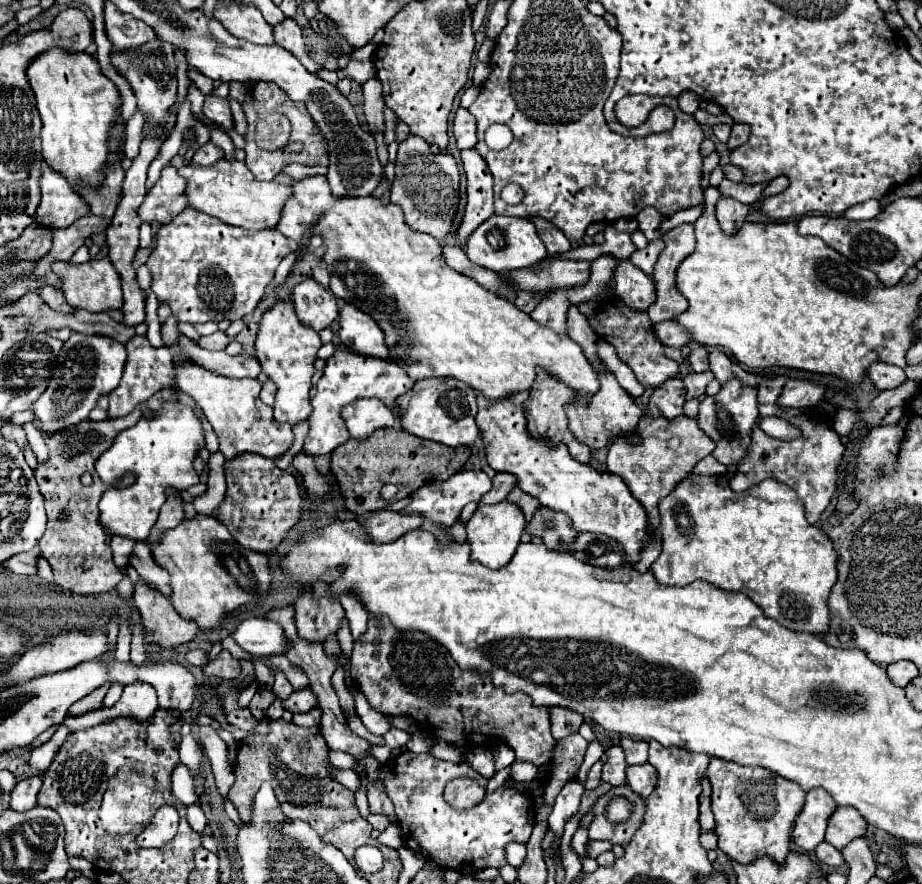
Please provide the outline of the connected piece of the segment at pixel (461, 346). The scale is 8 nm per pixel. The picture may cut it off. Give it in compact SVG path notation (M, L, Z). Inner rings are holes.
M326 177L294 181L292 187L294 195L284 207L278 231L290 239L302 239L308 229L322 235L328 245L328 273L332 275L330 291L338 299L376 319L378 327L384 331L384 341L392 351L392 361L416 363L416 369L406 369L414 381L428 377L454 377L480 391L486 399L498 401L532 389L536 367L540 367L544 373L566 383L584 403L588 403L592 393L600 389L598 375L578 343L574 343L568 335L558 335L552 329L538 325L506 297L486 291L474 279L452 271L440 253L440 243L432 235L412 231L404 223L404 215L398 205L382 205L376 197L334 199ZM316 217L320 217L320 221L312 227Z

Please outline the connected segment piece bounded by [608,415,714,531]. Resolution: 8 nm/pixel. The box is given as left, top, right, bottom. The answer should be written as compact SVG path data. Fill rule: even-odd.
M686 415L666 421L659 416L655 419L641 419L638 431L642 441L630 443L626 439L616 439L608 449L608 471L622 477L622 481L628 485L630 493L640 501L640 505L646 509L650 531L654 531L660 525L658 515L658 503L662 497L672 493L672 489L690 475L694 465L710 455L714 451L714 441L700 431L696 425L696 419L688 419ZM678 437L678 447L670 445L670 439Z

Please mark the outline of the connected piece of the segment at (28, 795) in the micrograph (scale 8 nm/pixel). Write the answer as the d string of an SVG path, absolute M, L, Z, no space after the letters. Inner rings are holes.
M34 775L34 777L30 777L30 779L20 781L20 783L12 789L8 807L14 809L14 811L28 811L28 809L32 809L32 807L36 805L36 795L38 795L40 785L42 785L40 775Z

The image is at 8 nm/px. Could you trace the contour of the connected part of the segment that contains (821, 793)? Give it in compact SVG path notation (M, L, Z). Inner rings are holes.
M812 789L806 795L806 803L802 807L802 813L798 815L792 831L792 841L796 847L804 851L816 849L818 843L824 841L824 831L828 825L828 819L838 809L834 799L824 789Z

